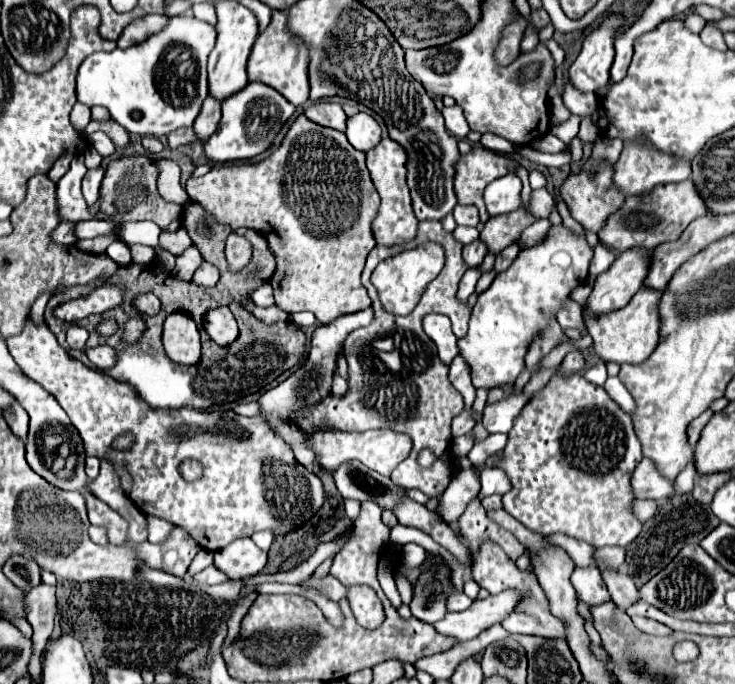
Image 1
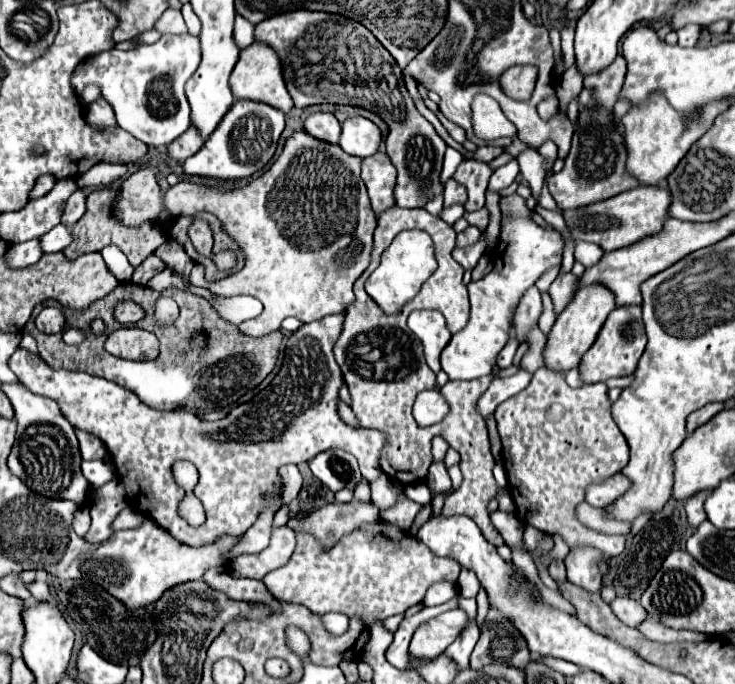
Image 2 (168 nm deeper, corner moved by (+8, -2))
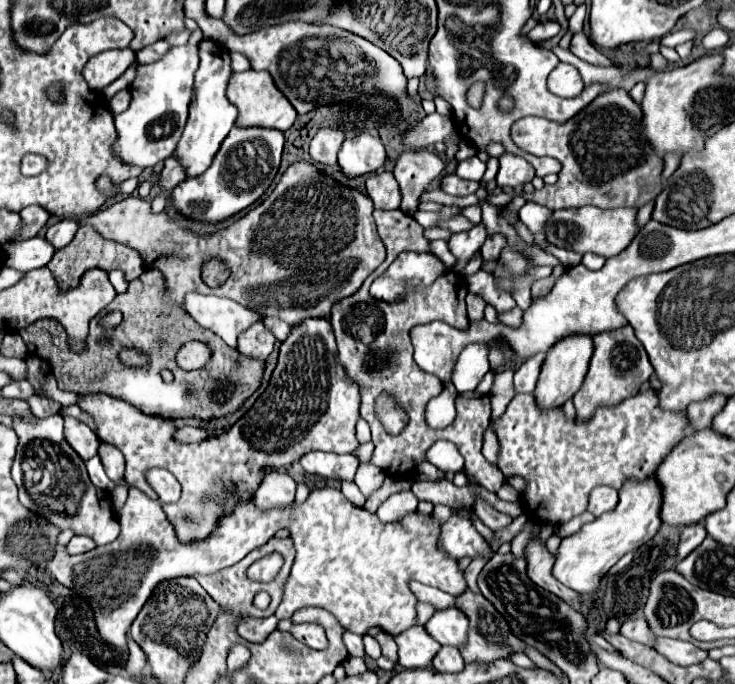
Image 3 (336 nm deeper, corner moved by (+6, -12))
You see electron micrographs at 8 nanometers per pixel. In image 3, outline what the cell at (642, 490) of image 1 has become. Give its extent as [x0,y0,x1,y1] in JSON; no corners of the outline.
[589,486,617,516]

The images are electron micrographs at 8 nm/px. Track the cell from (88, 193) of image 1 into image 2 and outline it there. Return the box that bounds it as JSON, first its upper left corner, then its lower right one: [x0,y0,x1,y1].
[63,188,87,226]

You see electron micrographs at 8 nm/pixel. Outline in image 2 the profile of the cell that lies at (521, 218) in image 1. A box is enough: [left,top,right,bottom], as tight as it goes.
[465,206,489,232]

